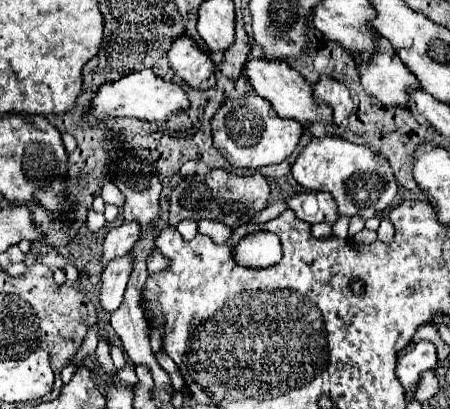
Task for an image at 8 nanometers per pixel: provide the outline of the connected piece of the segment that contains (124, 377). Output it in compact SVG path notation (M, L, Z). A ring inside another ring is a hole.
M127 363L125 369L119 369L117 371L117 377L121 383L125 383L127 387L133 387L137 383L137 377L135 377L135 365L133 363Z

